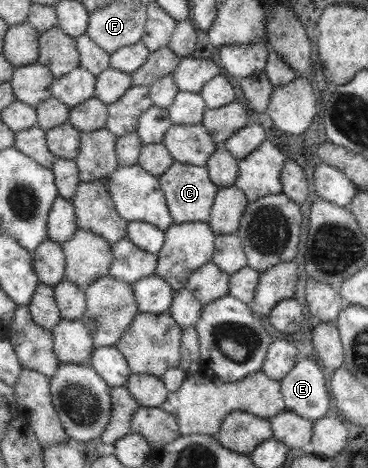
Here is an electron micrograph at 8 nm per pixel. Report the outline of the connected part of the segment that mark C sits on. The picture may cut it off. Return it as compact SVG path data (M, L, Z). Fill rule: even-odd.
M172 162L169 170L158 177L162 192L165 194L166 208L175 223L200 222L209 220L211 206L218 187L209 179L205 166L195 166Z

